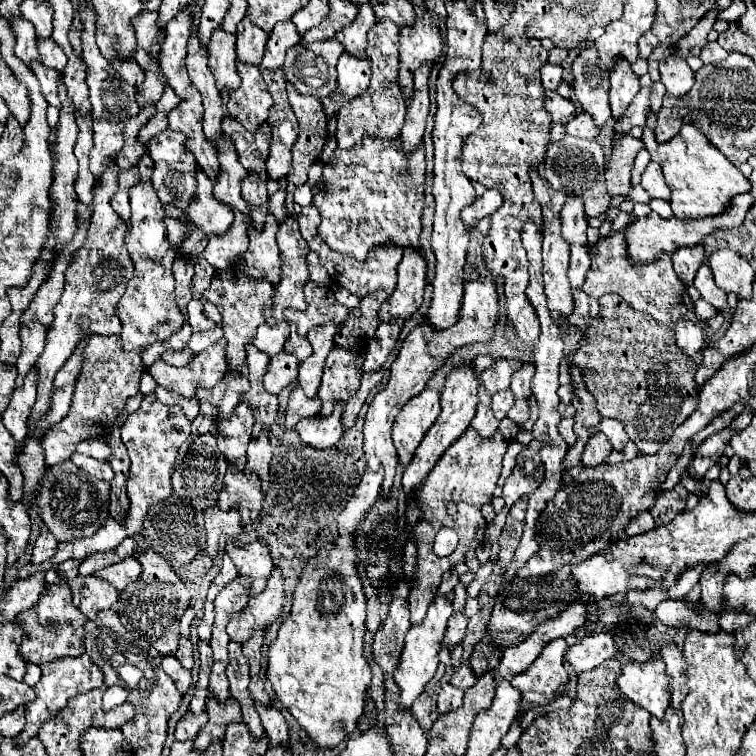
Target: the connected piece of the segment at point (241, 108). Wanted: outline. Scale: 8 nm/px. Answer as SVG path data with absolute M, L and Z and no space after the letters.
M237 62L237 70L243 82L241 82L241 88L231 94L227 110L247 130L255 132L255 128L267 120L267 112L273 104L273 98L267 92L261 70L257 66Z

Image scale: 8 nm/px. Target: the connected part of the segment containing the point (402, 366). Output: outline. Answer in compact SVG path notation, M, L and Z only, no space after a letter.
M489 278L467 282L465 294L463 294L463 304L459 310L459 320L451 328L433 330L433 326L427 320L423 320L403 340L397 360L391 364L389 382L371 400L367 416L365 416L365 426L363 426L363 434L365 434L363 450L367 456L367 468L371 468L375 472L383 472L383 476L385 476L383 486L381 486L383 492L389 492L389 488L393 486L395 468L397 468L397 454L395 454L395 446L391 440L391 426L393 426L397 414L401 412L401 408L407 400L411 400L415 394L419 394L427 386L427 380L433 376L433 372L443 364L443 360L449 354L453 354L457 348L467 346L467 344L489 344L491 342L491 336L495 330L493 326L497 322L497 308L499 308L497 300L499 300L499 296L497 296L495 284Z

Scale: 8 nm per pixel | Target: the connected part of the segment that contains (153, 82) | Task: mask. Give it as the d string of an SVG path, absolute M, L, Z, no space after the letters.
M145 72L143 90L139 90L139 94L137 94L139 106L143 106L143 104L155 104L161 98L161 94L163 94L165 84L167 84L165 76L157 76L157 74Z

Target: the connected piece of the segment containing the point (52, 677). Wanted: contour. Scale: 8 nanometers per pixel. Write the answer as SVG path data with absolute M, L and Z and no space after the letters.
M87 654L83 656L77 656L77 658L59 658L55 662L47 662L47 664L41 664L41 680L35 684L35 694L37 698L33 702L27 704L27 724L23 728L23 732L15 738L17 746L23 746L29 738L33 738L39 730L39 726L43 722L47 722L49 718L53 718L65 704L71 696L75 694L83 694L83 692L89 692L91 688L97 688L103 684L103 672L99 666L95 666L91 662L91 658Z

